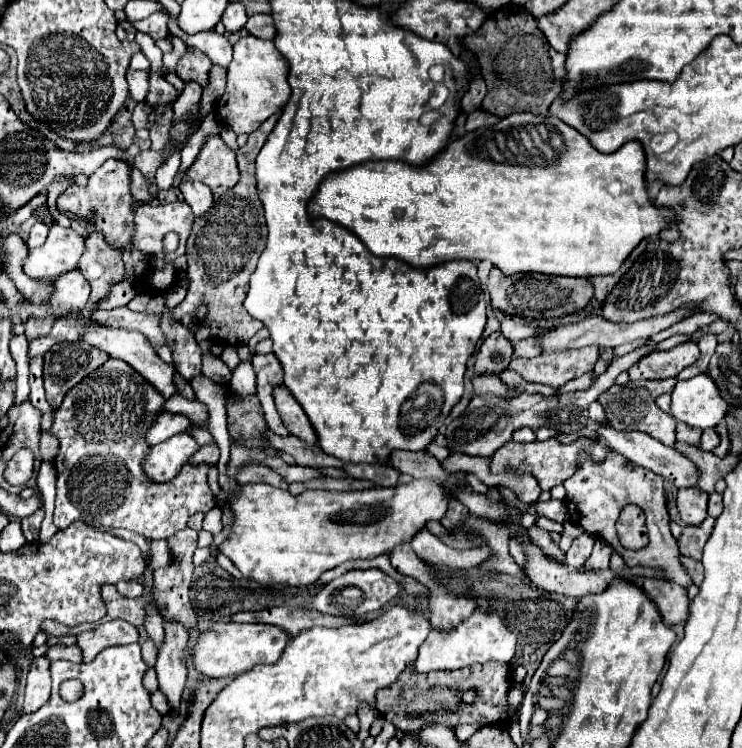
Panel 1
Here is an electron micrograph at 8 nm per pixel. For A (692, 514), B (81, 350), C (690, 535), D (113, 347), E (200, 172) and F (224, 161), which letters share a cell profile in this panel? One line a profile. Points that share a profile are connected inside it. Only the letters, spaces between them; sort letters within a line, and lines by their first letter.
A
B
C
D
E F

